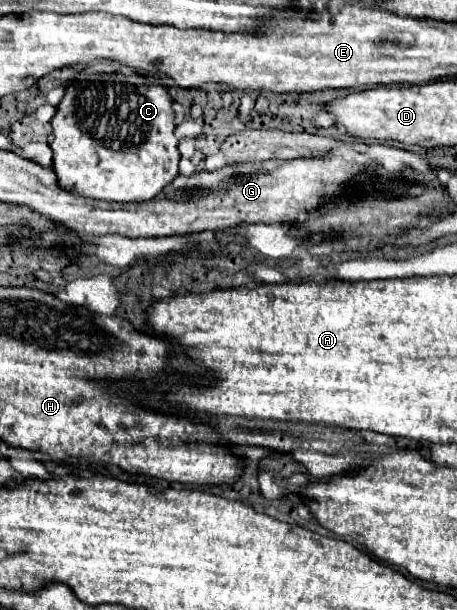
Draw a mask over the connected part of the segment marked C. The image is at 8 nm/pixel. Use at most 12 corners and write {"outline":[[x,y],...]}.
{"outline":[[151,78],[69,84],[63,190],[147,202],[177,174],[173,100]]}

